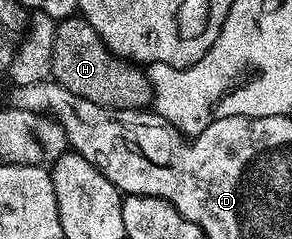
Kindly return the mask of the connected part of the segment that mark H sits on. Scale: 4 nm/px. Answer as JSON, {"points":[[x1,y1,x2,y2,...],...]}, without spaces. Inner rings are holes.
{"points":[[80,17,57,23,51,79,63,85,63,89,79,97,87,97,87,101,95,101,95,105,100,107,139,111,148,108,153,101,153,87,149,84,148,74,138,64,114,53,101,40,99,33,91,29,89,22]]}

